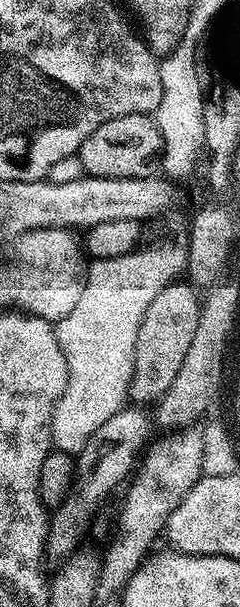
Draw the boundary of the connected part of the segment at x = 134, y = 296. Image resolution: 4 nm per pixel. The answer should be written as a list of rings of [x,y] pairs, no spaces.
[[[182,241],[167,242],[152,250],[140,248],[125,256],[96,258],[86,267],[81,297],[69,316],[54,323],[67,365],[65,392],[57,400],[51,421],[54,449],[77,455],[105,420],[128,405],[137,328],[141,328],[145,308],[153,304],[153,296],[161,288],[182,279],[186,268],[187,248]]]

